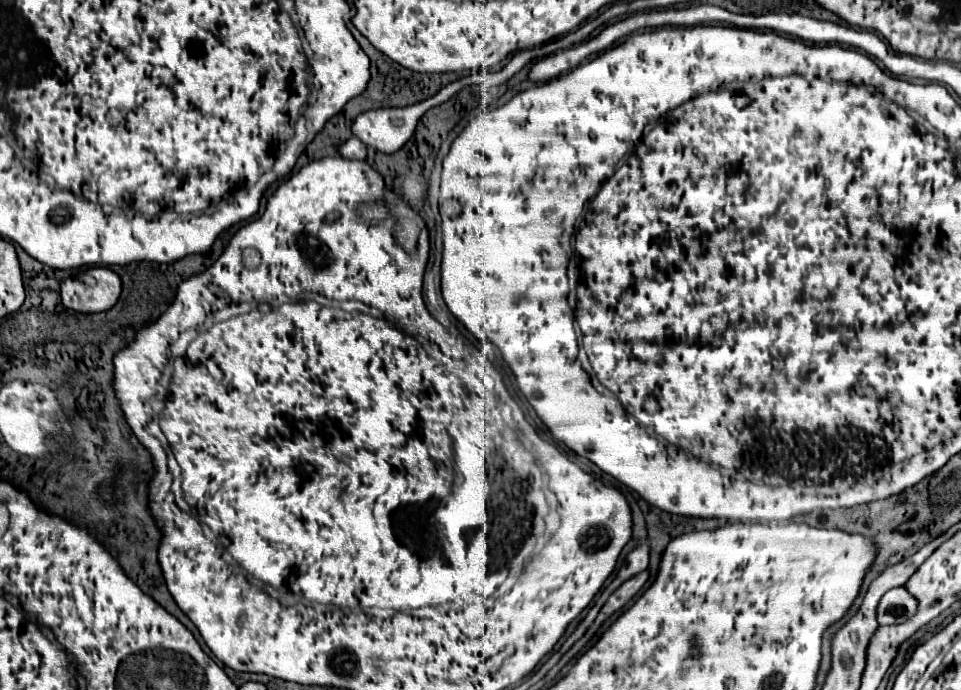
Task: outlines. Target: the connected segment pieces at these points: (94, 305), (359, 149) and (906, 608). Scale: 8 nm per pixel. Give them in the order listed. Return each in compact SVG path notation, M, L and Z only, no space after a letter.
M88 268L78 278L66 278L60 286L62 304L76 312L110 310L122 292L122 282L110 268Z
M352 136L350 140L346 140L342 146L340 146L340 154L344 158L350 158L350 160L366 160L366 154L368 154L368 148L364 142L360 142L356 136Z
M892 588L882 596L878 604L878 622L882 626L902 624L908 618L912 618L916 610L918 610L918 602L912 594L908 594L906 588Z

